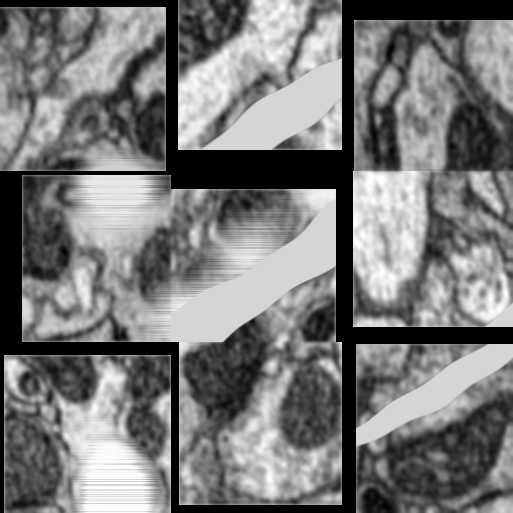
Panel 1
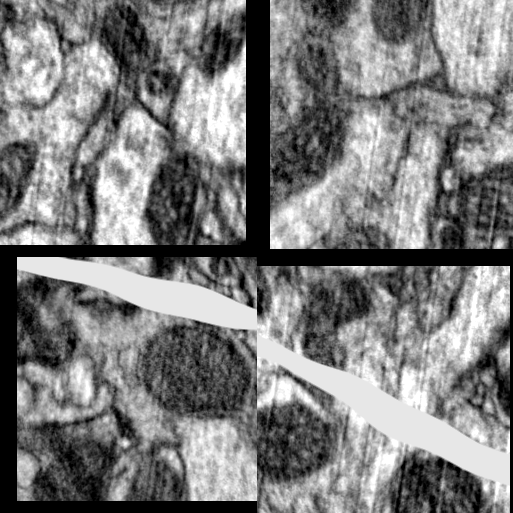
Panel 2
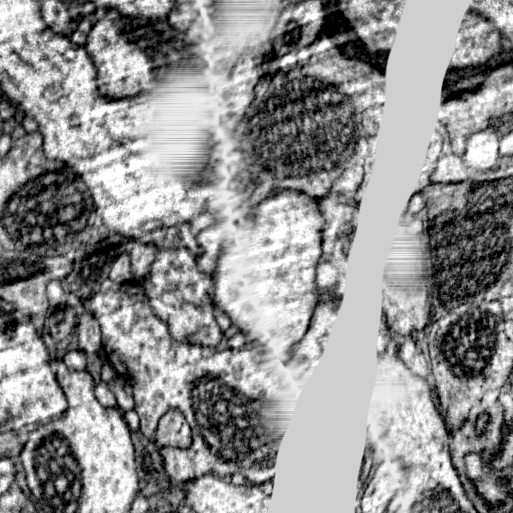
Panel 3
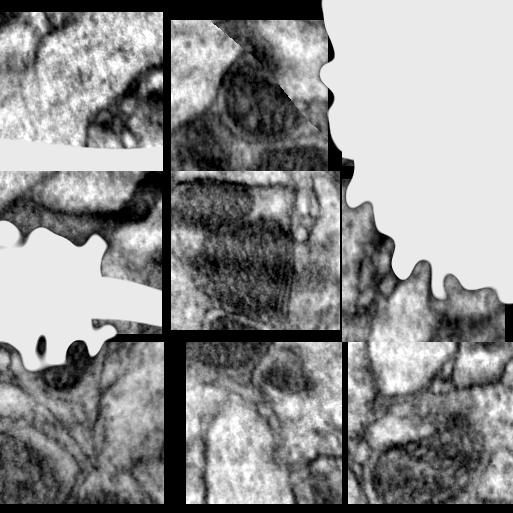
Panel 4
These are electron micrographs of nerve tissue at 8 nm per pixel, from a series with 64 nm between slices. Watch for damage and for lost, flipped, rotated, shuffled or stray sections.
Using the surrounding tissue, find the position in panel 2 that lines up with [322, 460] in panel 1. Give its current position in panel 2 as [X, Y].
[410, 57]

